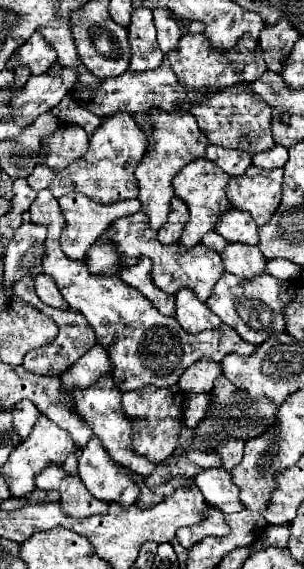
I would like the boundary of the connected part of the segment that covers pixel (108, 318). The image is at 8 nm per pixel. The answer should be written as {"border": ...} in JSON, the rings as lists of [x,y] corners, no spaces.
{"border":[[[47,189],[39,191],[29,211],[33,223],[47,227],[47,239],[45,239],[47,255],[43,259],[43,273],[55,279],[69,307],[85,315],[89,325],[95,329],[97,343],[107,347],[107,353],[115,363],[113,379],[121,387],[121,391],[135,391],[145,385],[171,387],[177,385],[183,371],[199,359],[221,363],[223,357],[229,353],[245,357],[255,353],[257,345],[243,341],[227,325],[219,325],[217,329],[203,331],[197,335],[185,333],[175,317],[161,315],[147,297],[143,297],[131,285],[123,283],[119,275],[91,275],[85,263],[67,259],[59,245],[59,237],[65,227],[65,217],[51,191]]]}

